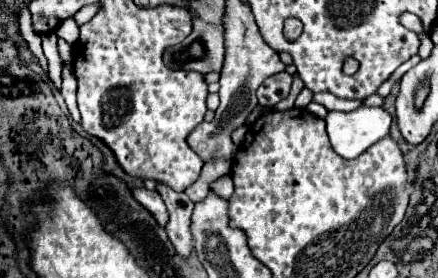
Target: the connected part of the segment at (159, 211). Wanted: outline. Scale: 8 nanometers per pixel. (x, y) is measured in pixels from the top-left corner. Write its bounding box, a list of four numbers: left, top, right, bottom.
[134,189,168,225]

